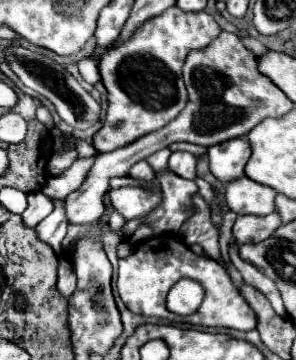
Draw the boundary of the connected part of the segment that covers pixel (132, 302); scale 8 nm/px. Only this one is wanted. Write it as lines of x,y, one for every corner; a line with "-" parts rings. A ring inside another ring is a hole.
152,237
146,243
138,245
132,255
126,259
120,259
120,273
118,273
118,293
124,301
124,305
138,315
146,317
158,317
158,319
168,319
168,321
186,321
192,325
206,325
206,327
230,327
230,329
240,329
240,331
252,331
256,329
258,315
254,309
244,301
244,297
236,291
232,279
228,273
212,259
196,255
188,245
182,241
178,243
168,243
168,237
-
180,279
194,279
200,281
204,287
204,301
200,309
188,317
174,315
166,309
166,295
172,289
174,283

